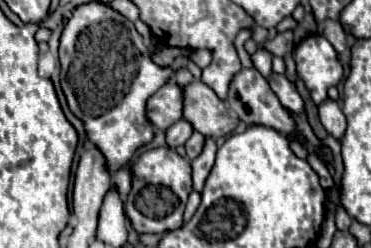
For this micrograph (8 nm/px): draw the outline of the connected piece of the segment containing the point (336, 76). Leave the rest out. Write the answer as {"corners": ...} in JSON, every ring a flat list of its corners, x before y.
{"corners":[[309,35,297,45,293,57,297,63,297,73,305,81,311,99,319,105,327,99,327,89,337,85,343,77,343,65,337,51,325,37]]}

